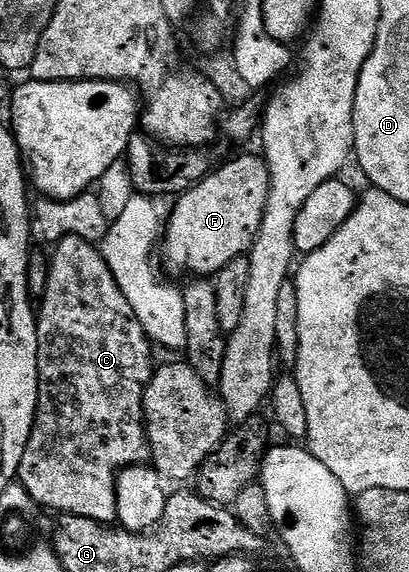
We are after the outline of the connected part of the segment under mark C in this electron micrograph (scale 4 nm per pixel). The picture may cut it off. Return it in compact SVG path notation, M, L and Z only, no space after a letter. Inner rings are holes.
M64 236L53 243L54 255L50 258L50 271L46 274L46 287L42 290L42 306L37 307L38 319L38 403L34 413L32 432L28 436L28 444L24 448L24 456L20 460L17 481L28 492L31 503L47 506L59 515L75 514L103 523L113 523L117 519L117 480L118 474L129 466L141 466L151 461L150 441L146 439L146 413L144 412L144 392L148 388L151 376L156 369L155 351L140 320L136 320L136 312L132 312L132 304L128 304L128 296L120 292L120 284L116 284L116 276L112 276L112 268L104 260L101 249L95 243L79 238Z

